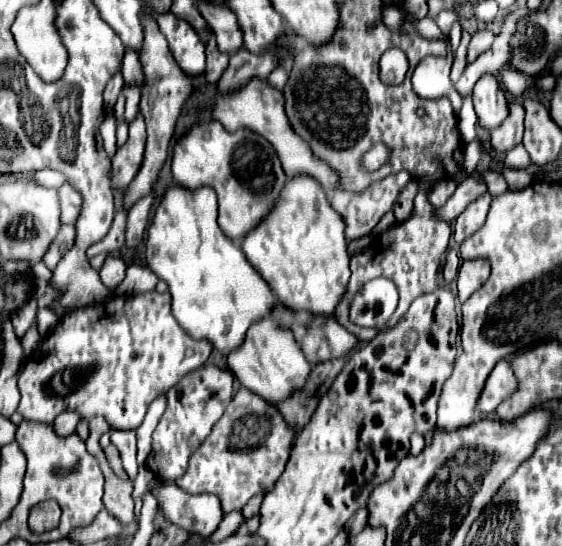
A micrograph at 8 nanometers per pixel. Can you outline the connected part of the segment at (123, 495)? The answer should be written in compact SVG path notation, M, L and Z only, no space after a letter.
M99 461L101 471L105 475L105 495L103 495L103 505L105 509L115 515L123 525L129 525L135 521L133 515L133 483L129 479L119 479L107 461Z

